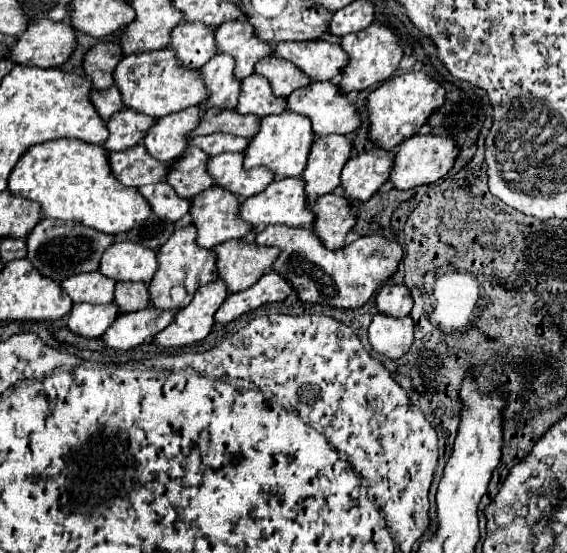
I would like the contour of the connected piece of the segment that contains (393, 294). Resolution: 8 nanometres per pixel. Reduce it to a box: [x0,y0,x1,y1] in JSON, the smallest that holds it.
[376,285,414,317]

